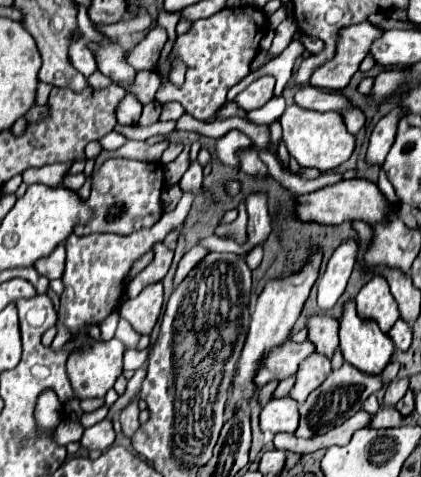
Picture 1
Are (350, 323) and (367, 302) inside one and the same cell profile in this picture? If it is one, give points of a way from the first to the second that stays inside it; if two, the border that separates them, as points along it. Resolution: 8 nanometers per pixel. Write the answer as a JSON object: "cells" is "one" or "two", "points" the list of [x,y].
{"cells":"two","points":[[355,298],[358,315],[364,319],[375,320],[378,327],[388,334]]}

